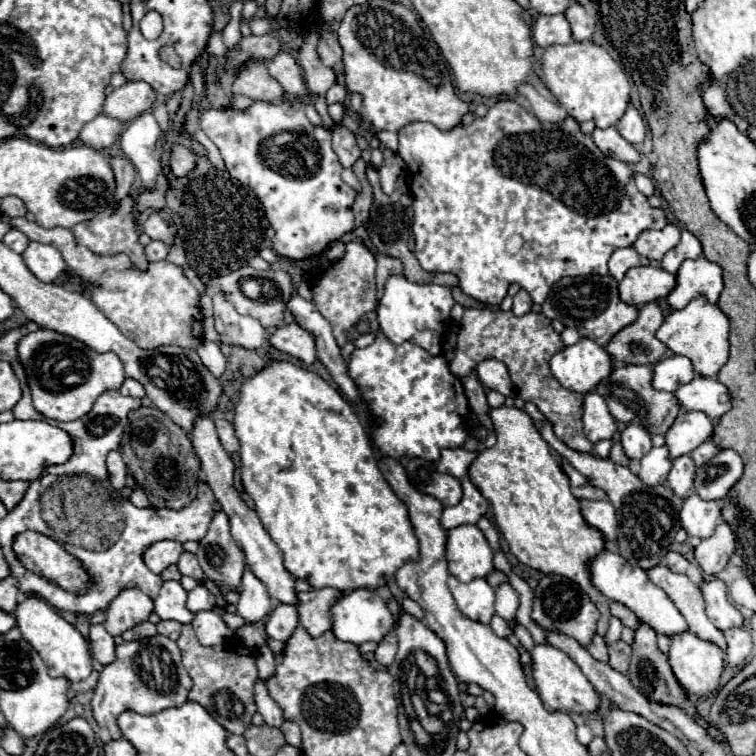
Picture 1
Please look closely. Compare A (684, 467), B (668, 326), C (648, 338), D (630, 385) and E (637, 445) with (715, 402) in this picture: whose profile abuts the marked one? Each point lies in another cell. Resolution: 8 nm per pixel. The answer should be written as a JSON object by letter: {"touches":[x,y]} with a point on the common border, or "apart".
{"A":"apart","B":{"touches":[707,376]},"C":"apart","D":{"touches":[676,401]},"E":"apart"}

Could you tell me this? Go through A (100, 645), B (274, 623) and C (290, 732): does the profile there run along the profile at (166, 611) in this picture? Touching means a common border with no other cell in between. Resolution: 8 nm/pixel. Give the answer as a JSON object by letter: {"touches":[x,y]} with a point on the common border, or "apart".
{"A":"apart","B":"apart","C":"apart"}

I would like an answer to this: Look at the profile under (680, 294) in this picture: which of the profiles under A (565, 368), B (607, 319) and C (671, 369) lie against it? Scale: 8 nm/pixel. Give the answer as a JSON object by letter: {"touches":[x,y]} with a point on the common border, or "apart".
{"A":"apart","B":"apart","C":"apart"}

